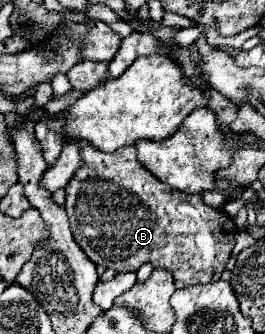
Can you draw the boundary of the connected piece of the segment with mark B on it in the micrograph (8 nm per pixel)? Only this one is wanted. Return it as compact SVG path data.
M77 140L77 146L83 164L65 186L65 210L75 242L93 264L113 268L115 272L137 272L141 264L151 262L155 268L169 270L175 278L177 288L209 284L221 278L235 246L235 224L223 210L215 210L203 204L201 196L197 194L177 192L175 188L169 188L167 184L157 180L149 170L137 164L133 146L123 146L111 154L93 148L85 140Z

